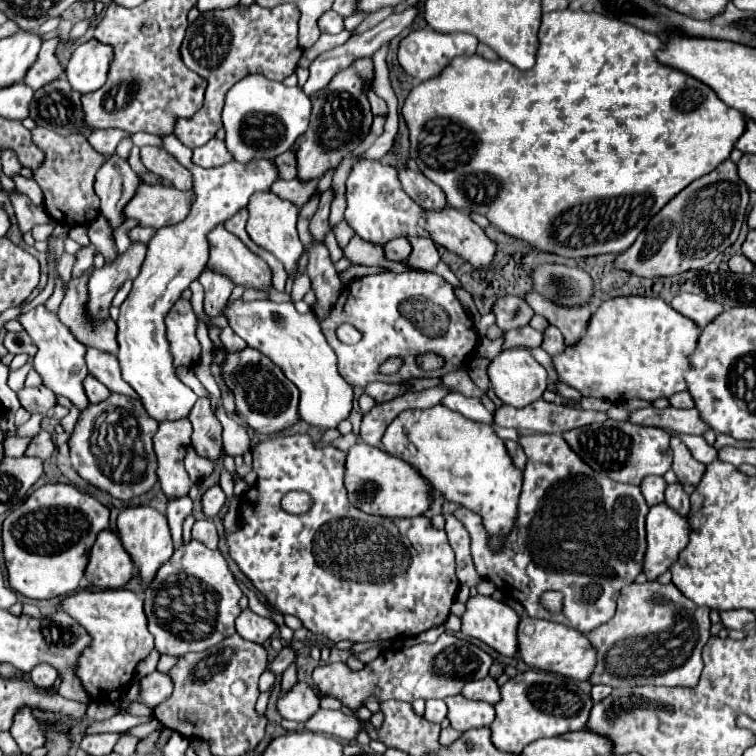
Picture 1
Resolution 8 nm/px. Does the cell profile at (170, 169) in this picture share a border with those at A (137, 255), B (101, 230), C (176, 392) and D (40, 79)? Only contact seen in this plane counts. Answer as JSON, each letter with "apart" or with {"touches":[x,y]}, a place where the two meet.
{"A":"apart","B":"apart","C":{"touches":[181,165]},"D":"apart"}

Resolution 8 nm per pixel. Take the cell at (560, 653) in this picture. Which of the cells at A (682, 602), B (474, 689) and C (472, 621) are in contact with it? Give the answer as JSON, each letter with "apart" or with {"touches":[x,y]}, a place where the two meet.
{"A":{"touches":[595,654]},"B":"apart","C":{"touches":[516,637]}}

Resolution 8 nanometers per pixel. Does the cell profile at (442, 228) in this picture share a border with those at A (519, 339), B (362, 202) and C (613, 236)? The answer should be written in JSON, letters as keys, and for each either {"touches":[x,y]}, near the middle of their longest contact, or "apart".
{"A":"apart","B":{"touches":[423,223]},"C":{"touches":[457,208]}}

